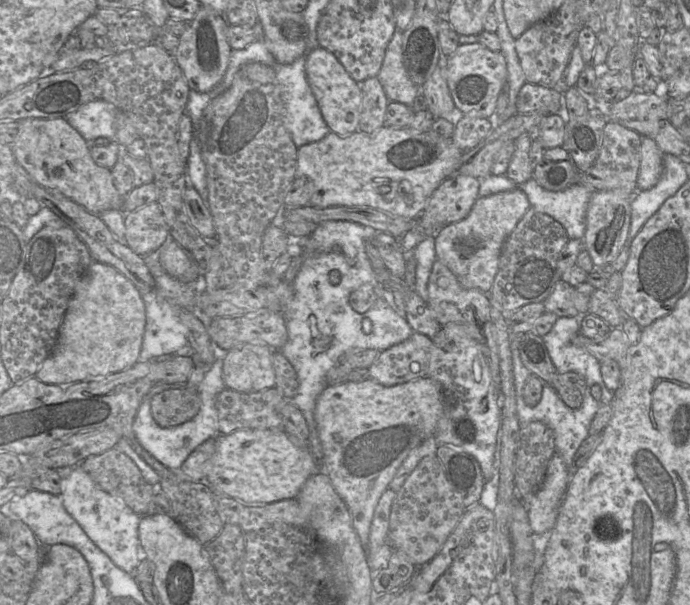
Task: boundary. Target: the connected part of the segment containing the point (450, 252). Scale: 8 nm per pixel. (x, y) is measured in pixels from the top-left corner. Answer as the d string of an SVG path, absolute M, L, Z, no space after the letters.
M519 188L479 196L464 219L444 226L436 233L437 259L449 268L462 287L489 294L499 269L504 243L530 207L526 193Z

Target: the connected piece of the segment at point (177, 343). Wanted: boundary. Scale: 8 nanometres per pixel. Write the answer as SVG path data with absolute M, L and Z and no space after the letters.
M159 250L142 257L154 278L155 287L142 295L146 311L146 326L138 362L173 356L187 349L187 331L178 317L178 308L195 307L195 292L202 291L200 281L187 284L170 276L160 263Z

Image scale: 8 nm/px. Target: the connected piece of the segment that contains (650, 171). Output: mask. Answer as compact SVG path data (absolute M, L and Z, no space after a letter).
M642 137L641 165L638 173L637 188L645 191L652 188L663 173L664 153L651 137Z

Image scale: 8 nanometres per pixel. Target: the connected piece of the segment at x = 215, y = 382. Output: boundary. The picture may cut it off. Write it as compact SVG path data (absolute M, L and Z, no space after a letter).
M219 352L216 360L208 367L204 380L199 386L200 410L194 418L186 423L170 428L161 427L153 418L151 412L151 399L154 395L145 397L141 402L133 423L133 432L139 444L167 468L180 471L183 463L196 447L219 434L216 399L219 393L226 388L222 377L222 369L223 353Z

